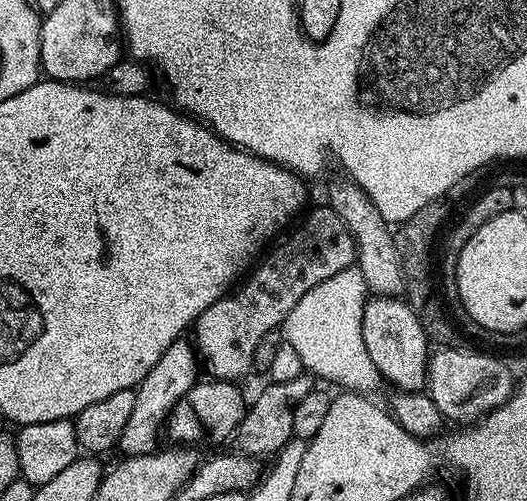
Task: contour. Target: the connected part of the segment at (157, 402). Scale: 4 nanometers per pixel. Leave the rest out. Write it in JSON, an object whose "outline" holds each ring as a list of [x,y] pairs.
{"outline":[[[181,339],[170,343],[162,359],[158,359],[158,363],[150,367],[148,374],[135,388],[134,407],[120,436],[118,449],[125,458],[146,455],[157,448],[156,440],[162,437],[162,430],[168,416],[172,414],[173,407],[178,403],[178,399],[182,399],[182,395],[186,395],[186,391],[190,391],[190,387],[194,387],[197,383],[196,365],[198,369],[198,354],[193,342]]]}

